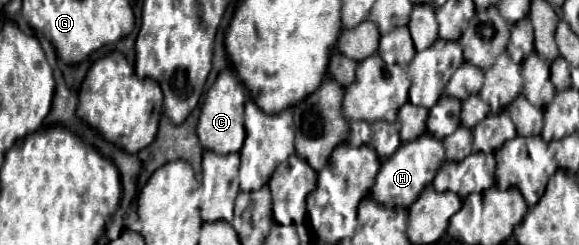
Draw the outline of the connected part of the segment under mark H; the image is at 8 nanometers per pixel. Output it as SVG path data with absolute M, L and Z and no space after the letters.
M423 133L413 141L403 143L389 159L383 161L375 185L371 189L371 197L385 205L385 207L409 207L417 195L433 181L437 169L445 163L445 147L439 139L433 139L433 135Z

